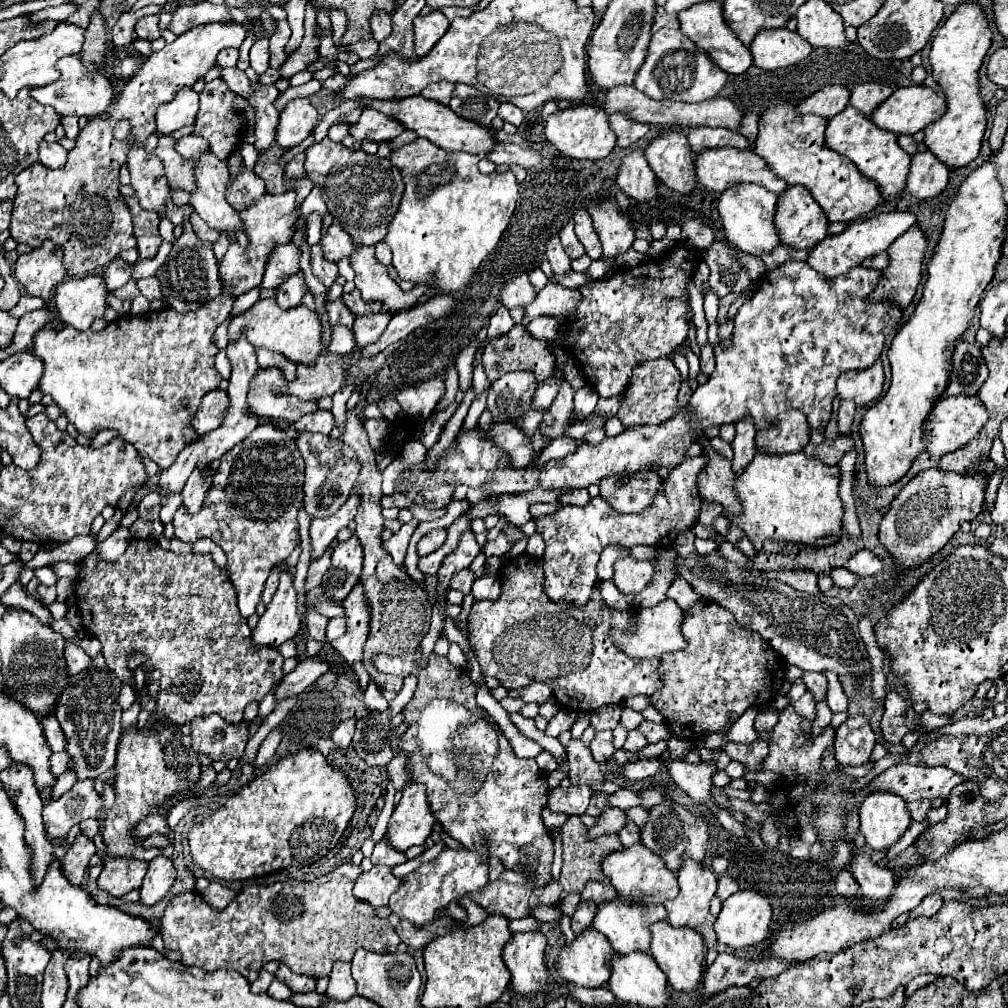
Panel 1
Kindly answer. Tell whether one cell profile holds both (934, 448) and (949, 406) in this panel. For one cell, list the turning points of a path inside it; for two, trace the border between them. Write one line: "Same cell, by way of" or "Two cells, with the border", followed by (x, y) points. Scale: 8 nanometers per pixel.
Same cell, by way of (953, 414)

